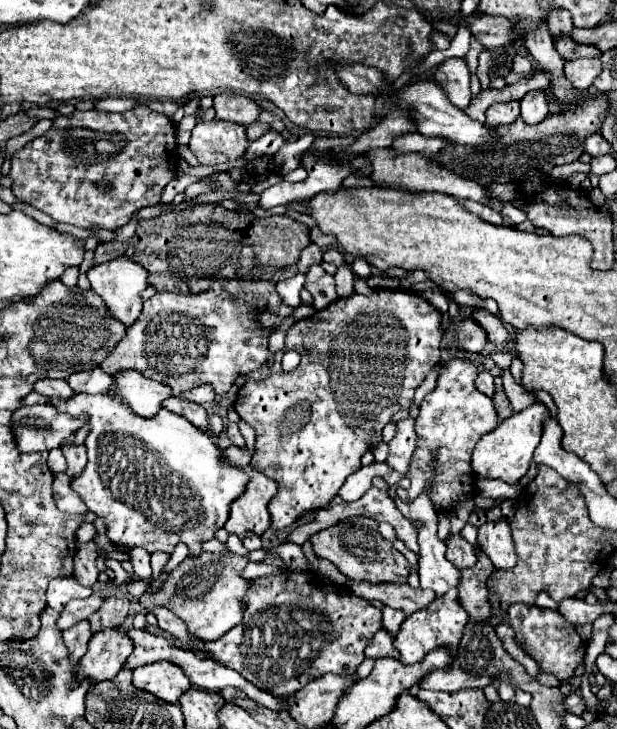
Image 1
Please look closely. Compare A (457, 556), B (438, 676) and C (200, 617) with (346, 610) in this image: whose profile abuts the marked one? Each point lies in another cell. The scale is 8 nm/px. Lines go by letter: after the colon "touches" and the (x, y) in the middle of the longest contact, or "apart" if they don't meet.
A: apart
B: apart
C: touches (242, 615)

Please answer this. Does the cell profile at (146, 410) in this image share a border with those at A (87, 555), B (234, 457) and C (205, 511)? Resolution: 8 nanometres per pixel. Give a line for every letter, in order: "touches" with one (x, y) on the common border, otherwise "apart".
A: apart
B: apart
C: touches (133, 410)

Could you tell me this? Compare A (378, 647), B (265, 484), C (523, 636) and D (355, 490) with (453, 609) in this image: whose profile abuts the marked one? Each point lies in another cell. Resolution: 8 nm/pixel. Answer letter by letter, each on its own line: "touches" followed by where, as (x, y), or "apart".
A: touches (395, 648)
B: apart
C: apart
D: apart

